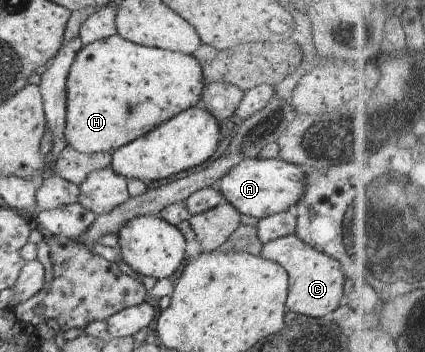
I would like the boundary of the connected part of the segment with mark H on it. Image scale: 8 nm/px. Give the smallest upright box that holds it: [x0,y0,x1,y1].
[66,34,205,154]

